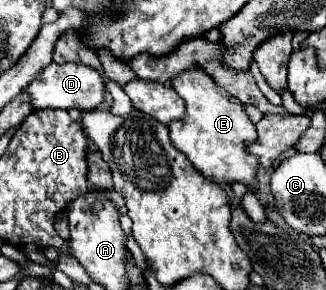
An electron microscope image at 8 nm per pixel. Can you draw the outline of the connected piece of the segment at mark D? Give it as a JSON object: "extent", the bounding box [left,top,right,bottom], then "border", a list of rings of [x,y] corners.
{"extent":[26,64,106,112],"border":[[[50,64],[48,68],[44,68],[44,72],[40,72],[40,76],[36,76],[36,80],[26,88],[26,92],[32,96],[32,104],[34,108],[78,108],[82,112],[94,110],[106,94],[104,88],[104,80],[98,74],[98,70],[88,68],[84,64]]]}

